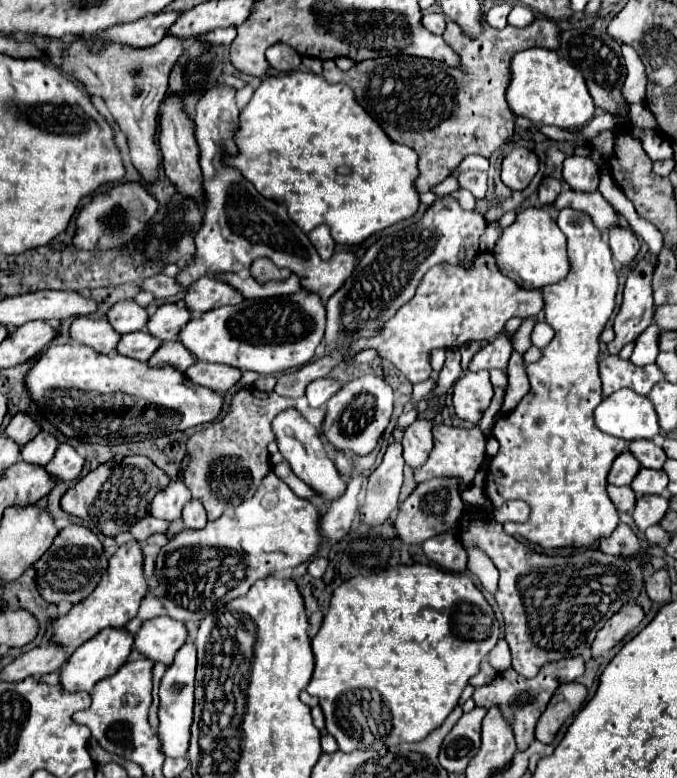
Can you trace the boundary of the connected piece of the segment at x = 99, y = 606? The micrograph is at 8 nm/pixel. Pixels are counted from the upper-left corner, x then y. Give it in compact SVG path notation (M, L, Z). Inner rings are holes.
M129 539L111 557L111 567L107 567L107 573L101 577L95 591L87 599L83 599L81 603L73 605L67 615L55 617L47 623L47 627L51 629L51 643L73 651L105 627L121 629L125 623L129 623L137 615L139 603L147 595L147 589L149 587L147 587L147 581L143 577L141 547L135 539Z

